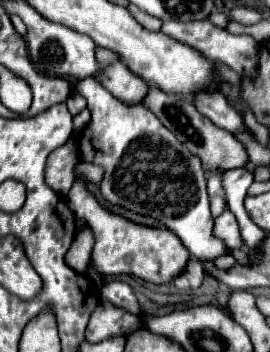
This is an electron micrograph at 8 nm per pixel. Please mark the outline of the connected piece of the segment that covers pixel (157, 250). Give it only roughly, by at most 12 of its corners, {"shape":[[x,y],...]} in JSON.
{"shape":[[75,178],[67,204],[101,274],[165,284],[189,250],[169,228],[105,210]]}

